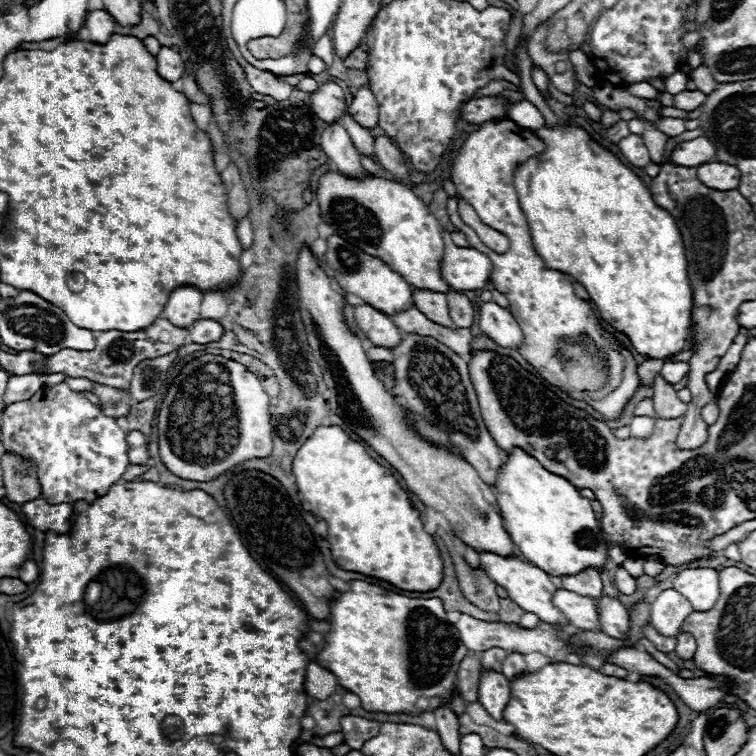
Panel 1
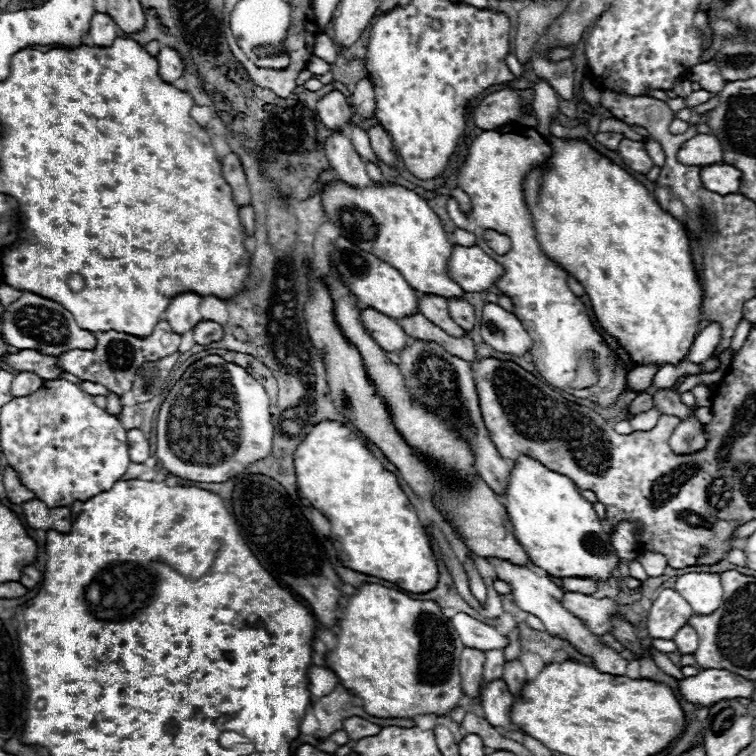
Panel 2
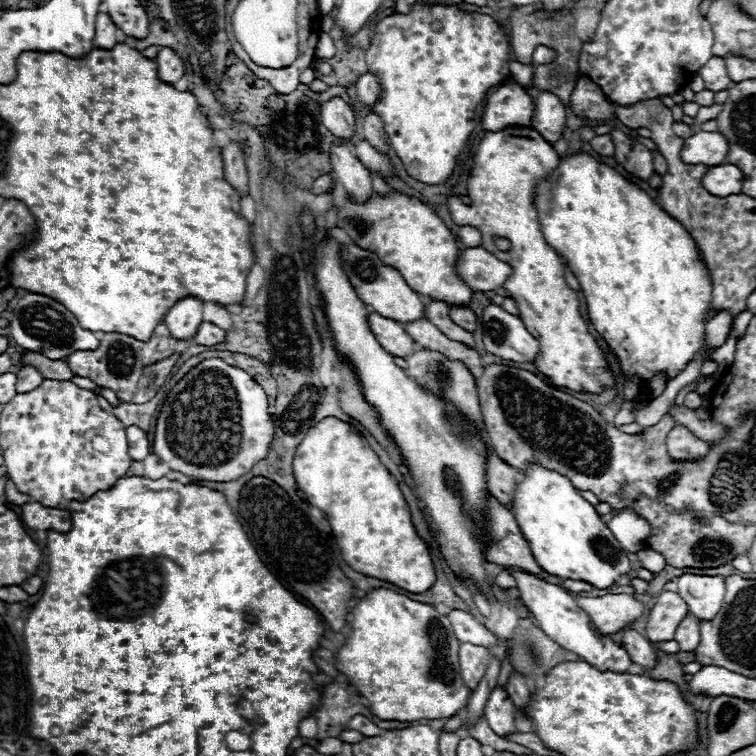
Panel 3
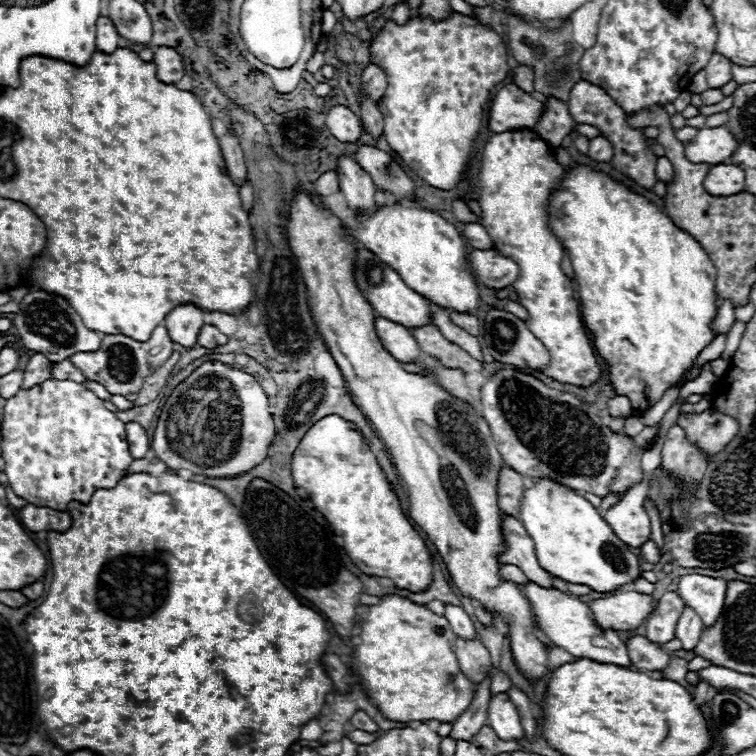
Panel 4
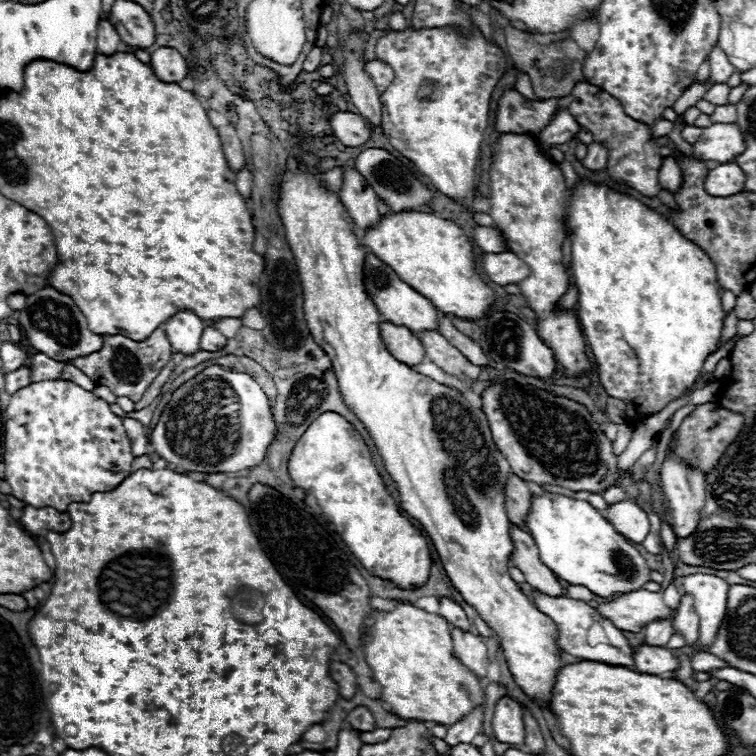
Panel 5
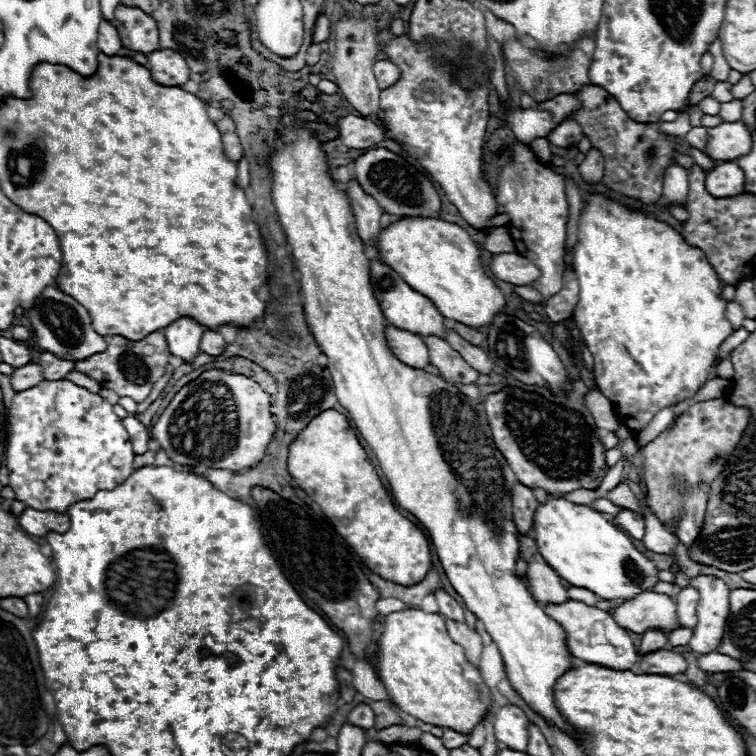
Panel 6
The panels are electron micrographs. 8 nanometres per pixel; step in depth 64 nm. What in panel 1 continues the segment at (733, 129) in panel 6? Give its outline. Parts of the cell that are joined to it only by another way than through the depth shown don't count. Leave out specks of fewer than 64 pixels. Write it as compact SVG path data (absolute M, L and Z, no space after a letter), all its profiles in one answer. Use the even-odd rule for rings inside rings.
M700 136L694 140L680 142L672 152L672 160L680 166L700 166L710 162L714 154L716 154L716 146L708 138Z

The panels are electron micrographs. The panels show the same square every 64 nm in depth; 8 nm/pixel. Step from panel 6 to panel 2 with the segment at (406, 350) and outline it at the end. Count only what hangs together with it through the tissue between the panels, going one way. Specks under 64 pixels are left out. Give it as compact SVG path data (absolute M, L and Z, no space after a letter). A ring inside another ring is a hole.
M374 308L362 310L362 324L376 340L376 344L380 344L380 348L384 348L386 352L400 352L410 342L410 338L394 318L388 318Z

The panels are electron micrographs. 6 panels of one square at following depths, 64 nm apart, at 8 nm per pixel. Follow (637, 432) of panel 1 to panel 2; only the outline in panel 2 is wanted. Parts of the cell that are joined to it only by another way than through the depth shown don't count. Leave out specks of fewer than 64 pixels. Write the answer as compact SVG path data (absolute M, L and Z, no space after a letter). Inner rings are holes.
M654 406L654 408L650 408L650 410L642 412L642 414L636 414L630 424L632 424L634 430L648 430L648 428L656 426L656 422L658 422L660 416L662 416L662 412Z

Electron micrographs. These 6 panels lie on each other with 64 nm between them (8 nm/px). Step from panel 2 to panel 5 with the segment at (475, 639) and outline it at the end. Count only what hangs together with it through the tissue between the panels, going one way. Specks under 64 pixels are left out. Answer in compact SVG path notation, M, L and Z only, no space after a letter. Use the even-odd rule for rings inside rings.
M440 598L440 616L444 616L450 624L462 628L462 630L468 630L470 628L470 622L462 610L462 606L458 606L454 600L450 598Z

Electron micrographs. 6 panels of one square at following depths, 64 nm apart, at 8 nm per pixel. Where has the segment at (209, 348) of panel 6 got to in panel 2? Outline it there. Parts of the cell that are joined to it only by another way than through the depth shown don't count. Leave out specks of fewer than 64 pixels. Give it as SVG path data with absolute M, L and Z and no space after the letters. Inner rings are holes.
M202 320L200 324L196 324L194 328L194 340L196 344L210 344L210 342L218 342L224 336L224 328L216 322L208 322Z

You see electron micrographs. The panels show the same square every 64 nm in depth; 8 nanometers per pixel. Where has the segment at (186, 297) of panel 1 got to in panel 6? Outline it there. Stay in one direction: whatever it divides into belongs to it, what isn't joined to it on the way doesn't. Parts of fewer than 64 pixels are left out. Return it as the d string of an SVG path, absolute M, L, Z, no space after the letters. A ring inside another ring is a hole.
M180 318L164 328L164 338L168 340L168 350L172 356L182 358L184 362L192 362L200 354L200 338L204 334L204 326L192 318Z

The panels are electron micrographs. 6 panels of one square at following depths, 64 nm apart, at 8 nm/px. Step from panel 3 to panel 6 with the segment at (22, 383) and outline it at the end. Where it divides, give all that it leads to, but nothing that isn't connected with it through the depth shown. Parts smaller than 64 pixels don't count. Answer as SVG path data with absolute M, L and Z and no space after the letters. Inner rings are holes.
M50 352L40 354L38 364L44 366L44 378L46 380L64 380L72 370L76 370L76 362L62 360Z

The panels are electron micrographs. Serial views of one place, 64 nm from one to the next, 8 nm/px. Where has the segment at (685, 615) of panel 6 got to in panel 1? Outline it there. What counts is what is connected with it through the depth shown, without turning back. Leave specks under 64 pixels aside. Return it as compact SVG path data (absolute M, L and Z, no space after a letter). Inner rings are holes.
M680 632L680 634L676 636L676 650L674 650L674 652L676 652L682 660L692 658L694 652L696 652L696 640L694 640L694 636L688 634L688 632Z

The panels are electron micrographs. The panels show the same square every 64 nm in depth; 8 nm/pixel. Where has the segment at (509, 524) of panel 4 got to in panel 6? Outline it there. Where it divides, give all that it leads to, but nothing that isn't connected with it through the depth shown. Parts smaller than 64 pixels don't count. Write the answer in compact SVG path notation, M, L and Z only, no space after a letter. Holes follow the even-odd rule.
M520 536L522 542L522 558L528 560L528 582L530 590L534 592L534 600L540 604L562 604L568 602L568 590L562 586L562 578L556 574L556 570L546 564L546 560L538 554L536 544L528 536Z

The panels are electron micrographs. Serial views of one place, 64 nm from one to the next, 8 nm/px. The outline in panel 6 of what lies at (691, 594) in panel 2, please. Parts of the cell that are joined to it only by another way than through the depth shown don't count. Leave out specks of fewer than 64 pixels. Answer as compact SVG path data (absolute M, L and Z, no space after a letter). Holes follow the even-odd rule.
M696 576L690 584L698 588L700 602L696 606L698 624L688 646L696 654L708 654L714 652L724 638L726 620L730 614L730 590L720 578L714 576Z

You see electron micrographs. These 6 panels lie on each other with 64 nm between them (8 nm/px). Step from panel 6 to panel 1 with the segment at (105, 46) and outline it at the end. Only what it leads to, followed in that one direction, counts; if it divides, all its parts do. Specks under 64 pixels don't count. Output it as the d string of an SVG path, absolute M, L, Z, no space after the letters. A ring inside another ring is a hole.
M92 10L92 12L88 14L86 28L88 28L88 32L90 32L92 42L96 42L96 44L106 44L106 42L110 40L110 36L114 34L116 20L112 20L112 16L108 16L106 10Z

